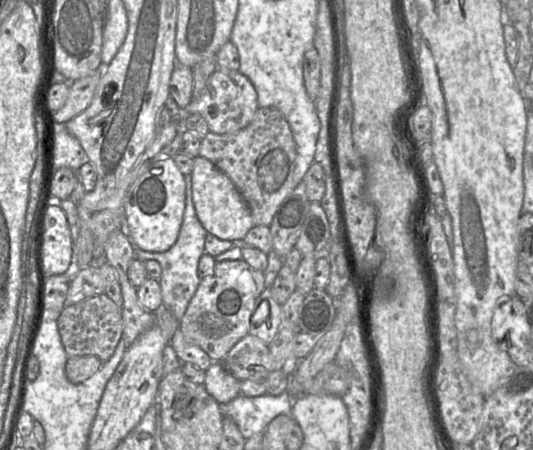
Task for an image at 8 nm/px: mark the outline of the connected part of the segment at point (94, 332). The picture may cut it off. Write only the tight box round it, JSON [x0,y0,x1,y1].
[57,294,123,363]

